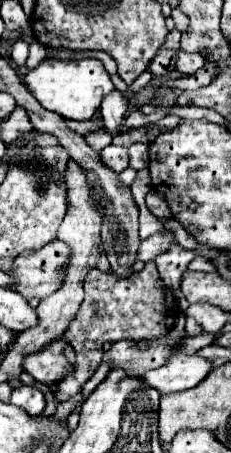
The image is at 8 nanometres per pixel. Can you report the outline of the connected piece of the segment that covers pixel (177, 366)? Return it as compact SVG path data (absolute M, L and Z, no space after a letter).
M175 354L171 362L145 372L141 378L161 394L173 394L195 388L211 370L213 364L199 354Z

